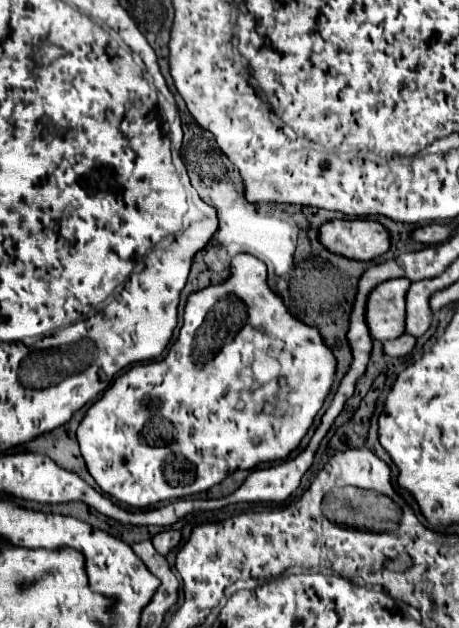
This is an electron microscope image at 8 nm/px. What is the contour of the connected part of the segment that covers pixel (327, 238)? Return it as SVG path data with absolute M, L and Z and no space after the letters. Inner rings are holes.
M334 219L320 227L320 241L338 255L372 261L392 247L392 237L374 219Z

